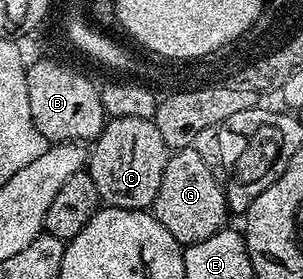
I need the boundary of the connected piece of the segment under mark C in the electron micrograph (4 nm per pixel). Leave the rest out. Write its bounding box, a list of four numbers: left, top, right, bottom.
[86,118,170,209]

